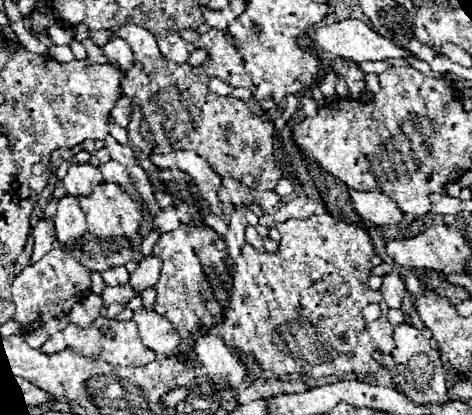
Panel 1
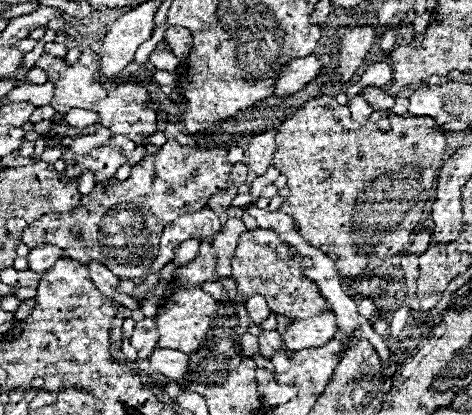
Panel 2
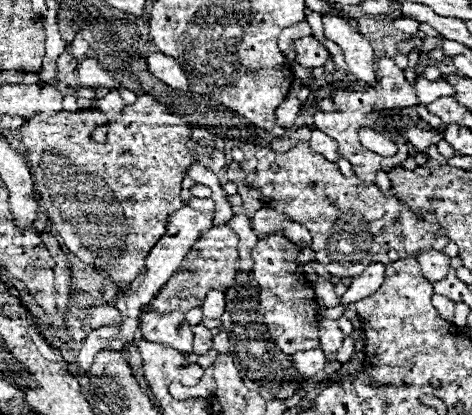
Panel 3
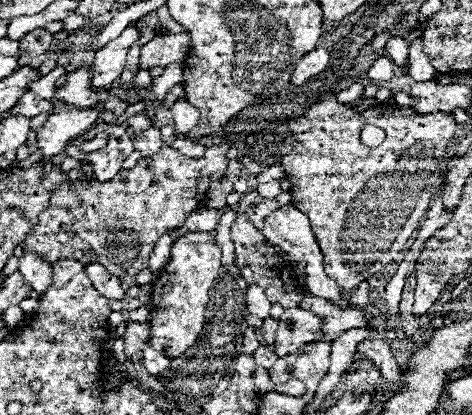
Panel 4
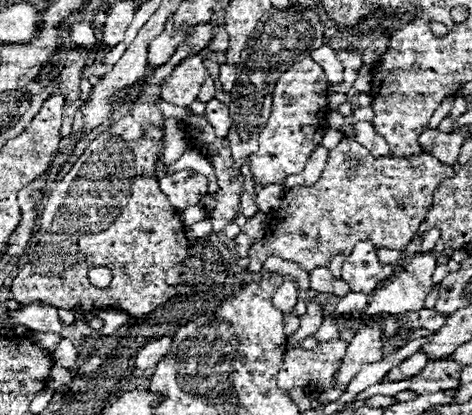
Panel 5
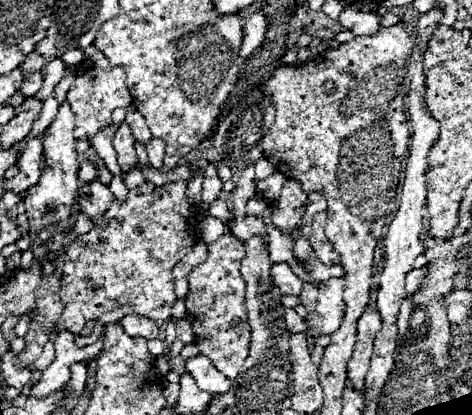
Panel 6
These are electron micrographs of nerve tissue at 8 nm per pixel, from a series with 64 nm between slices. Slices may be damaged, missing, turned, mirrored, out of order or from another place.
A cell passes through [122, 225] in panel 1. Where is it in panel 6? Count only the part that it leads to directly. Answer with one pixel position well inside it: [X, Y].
[216, 305]

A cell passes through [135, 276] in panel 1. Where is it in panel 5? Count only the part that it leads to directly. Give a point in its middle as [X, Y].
[216, 114]

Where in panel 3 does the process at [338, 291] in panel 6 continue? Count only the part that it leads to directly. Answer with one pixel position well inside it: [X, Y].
[170, 330]

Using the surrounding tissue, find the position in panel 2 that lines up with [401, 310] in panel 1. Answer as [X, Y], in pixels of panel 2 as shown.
[396, 97]

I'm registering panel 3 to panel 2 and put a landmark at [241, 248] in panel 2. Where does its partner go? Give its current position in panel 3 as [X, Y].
[230, 248]

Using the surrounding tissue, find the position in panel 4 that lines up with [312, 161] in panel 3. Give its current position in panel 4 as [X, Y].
[159, 161]

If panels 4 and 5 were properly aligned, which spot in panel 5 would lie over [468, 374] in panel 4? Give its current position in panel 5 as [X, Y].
[8, 36]

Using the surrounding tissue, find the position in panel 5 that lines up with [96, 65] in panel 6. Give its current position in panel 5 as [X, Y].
[303, 396]

